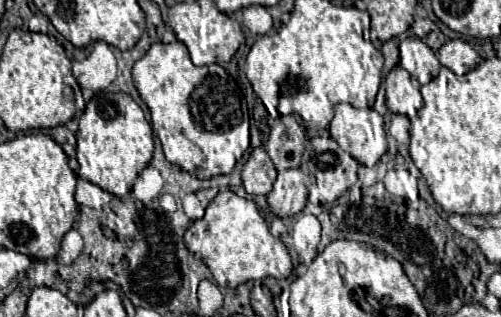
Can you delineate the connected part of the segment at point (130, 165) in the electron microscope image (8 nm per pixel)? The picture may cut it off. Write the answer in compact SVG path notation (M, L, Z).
M97 92L79 118L77 162L79 176L113 196L131 192L139 172L153 158L153 130L139 104L125 92Z

